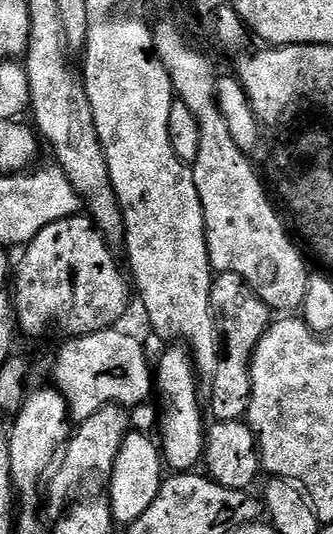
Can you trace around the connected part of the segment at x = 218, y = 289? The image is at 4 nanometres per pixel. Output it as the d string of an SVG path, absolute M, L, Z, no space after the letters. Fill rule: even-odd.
M216 272L213 275L210 306L219 321L222 345L218 374L214 374L214 382L210 389L212 395L210 416L216 422L244 420L248 415L252 397L252 355L256 352L262 334L266 334L268 329L270 309L256 297L256 291L248 285L246 278L242 278L242 274L233 272Z

